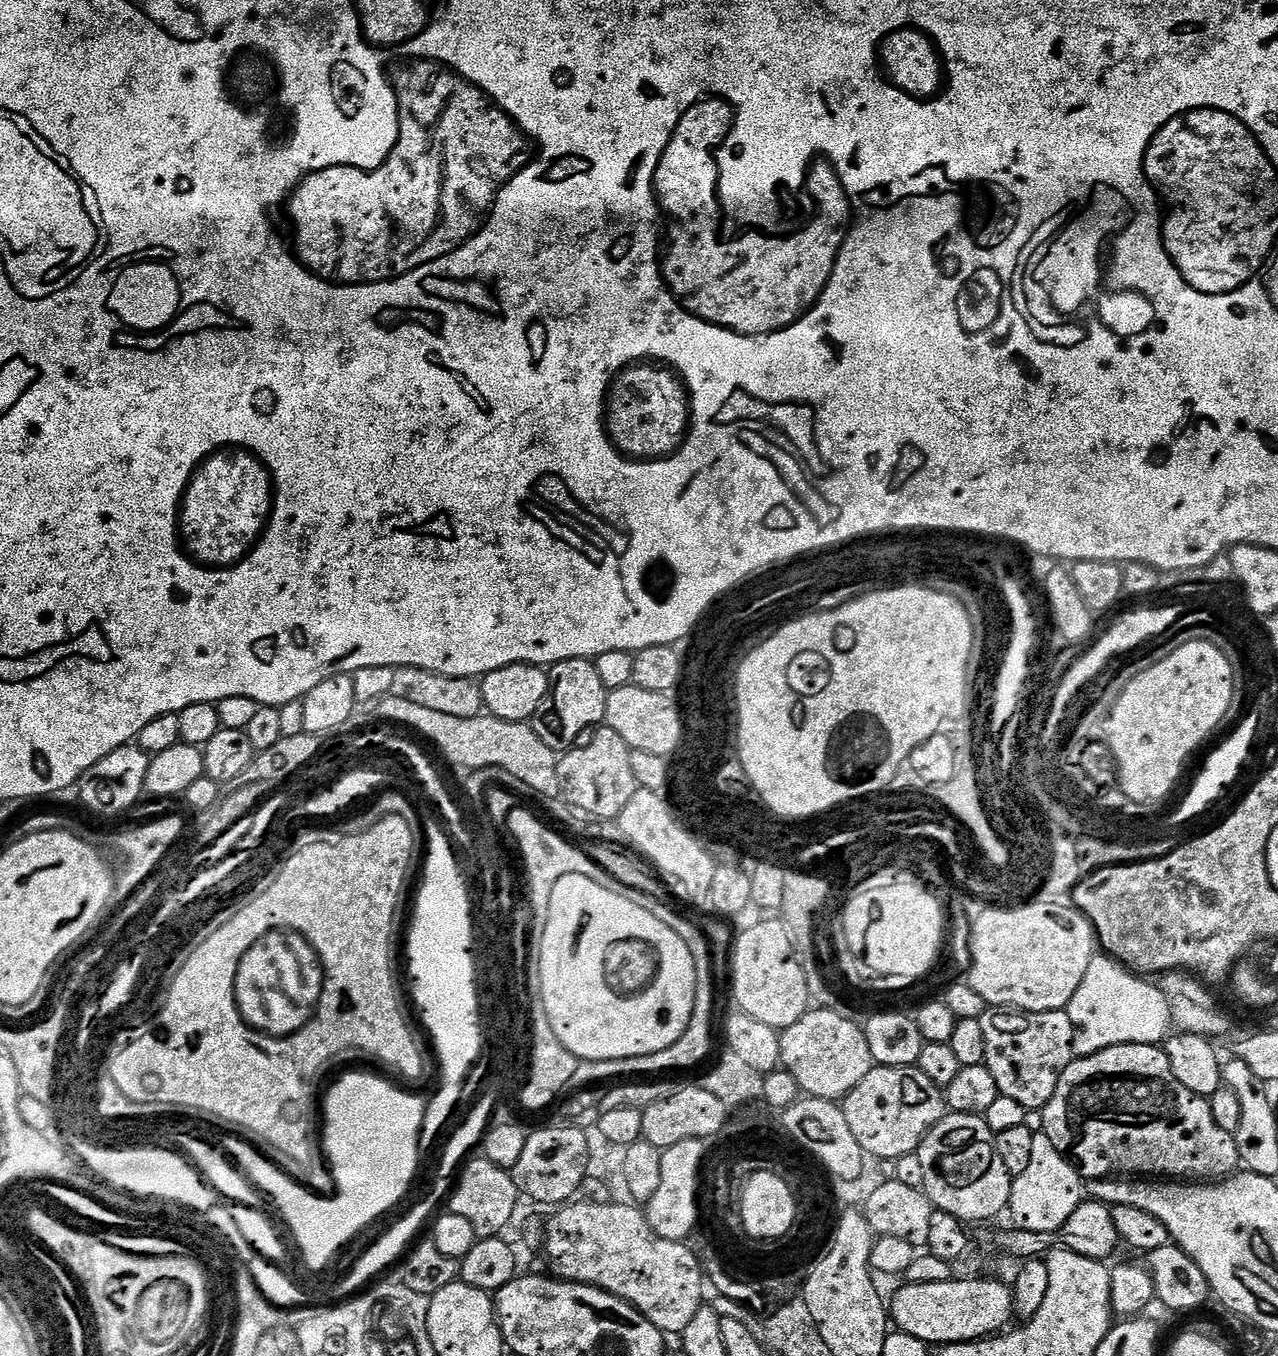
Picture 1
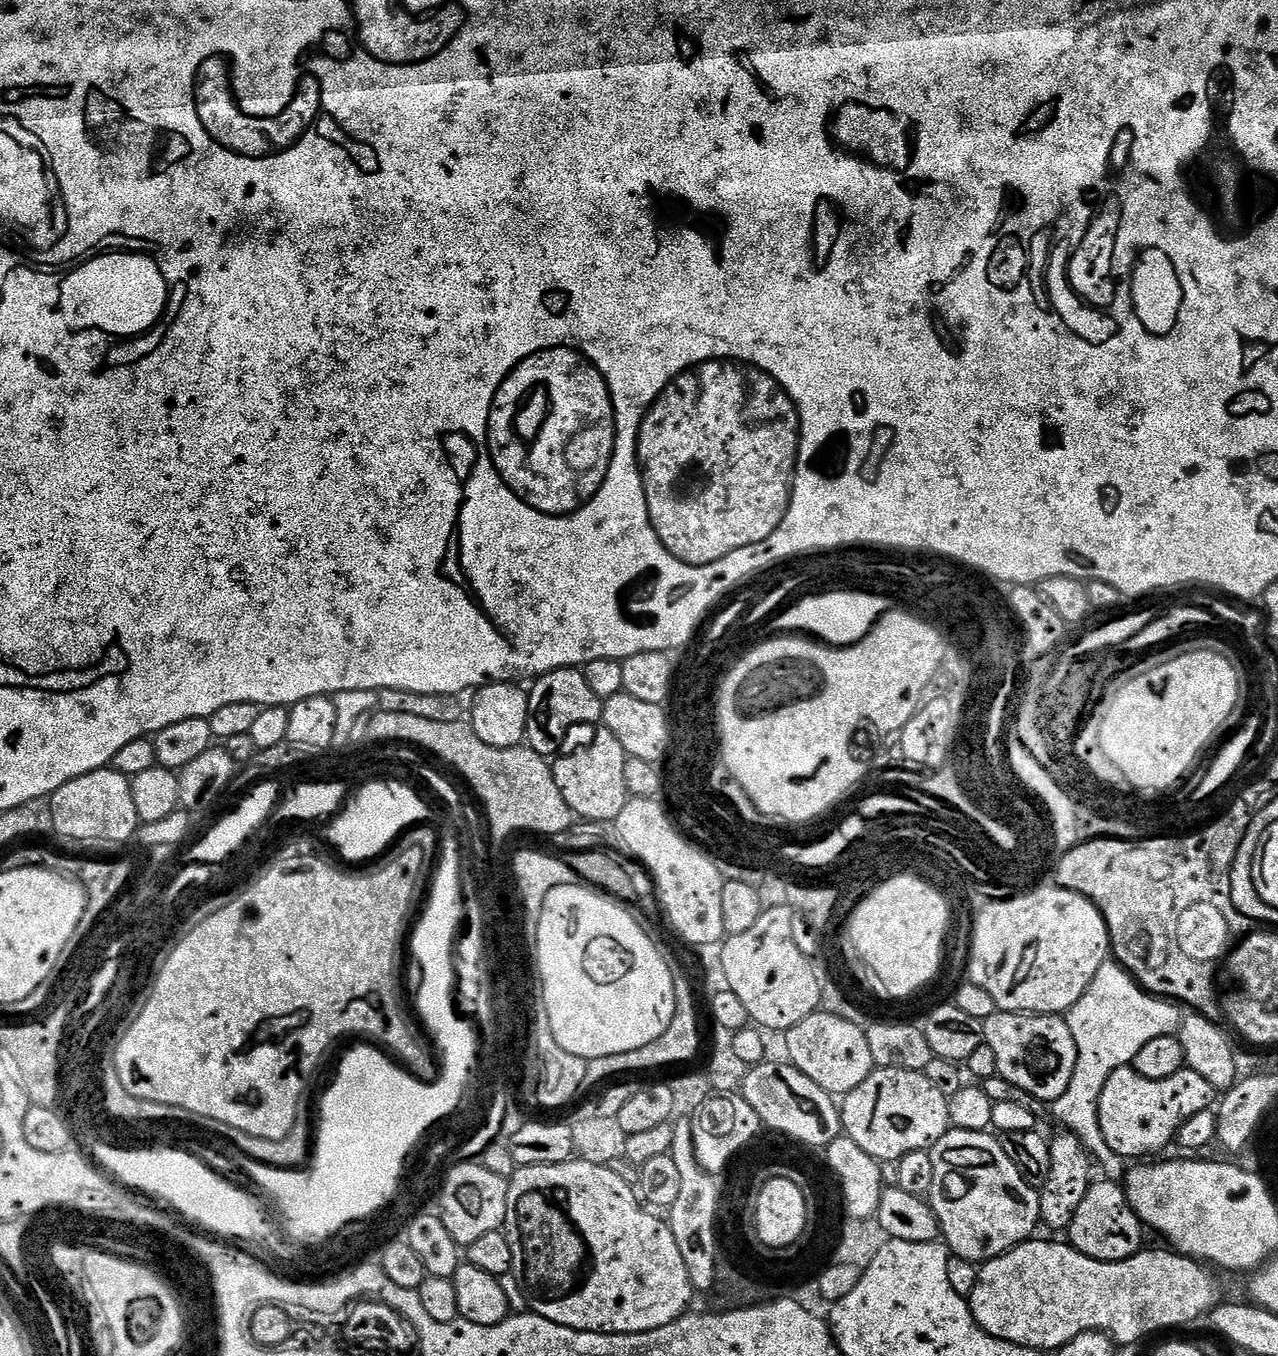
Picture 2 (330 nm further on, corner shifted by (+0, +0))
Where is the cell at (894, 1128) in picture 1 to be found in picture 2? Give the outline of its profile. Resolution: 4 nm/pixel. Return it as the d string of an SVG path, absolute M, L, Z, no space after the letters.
M877 1067L866 1078L866 1082L862 1082L862 1086L858 1086L843 1097L839 1110L843 1135L858 1142L858 1146L862 1146L862 1150L866 1150L866 1154L870 1154L870 1158L878 1162L885 1162L884 1160L895 1162L911 1152L925 1151L950 1130L948 1097L943 1096L930 1083L930 1078L926 1078L923 1071Z

